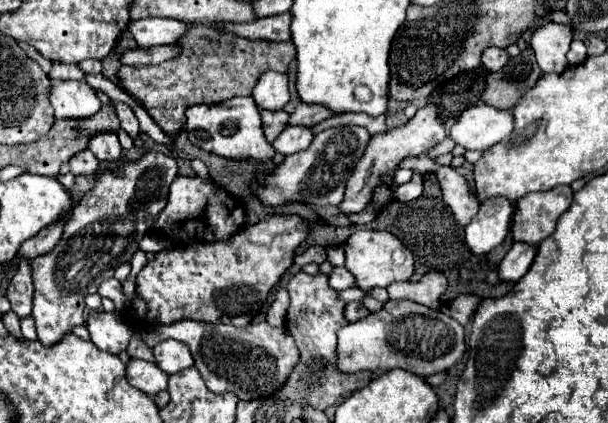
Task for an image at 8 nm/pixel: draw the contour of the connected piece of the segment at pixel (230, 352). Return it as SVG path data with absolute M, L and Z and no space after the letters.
M181 320L171 326L159 326L145 334L145 342L151 348L167 338L179 340L189 346L195 368L199 370L205 386L213 394L231 392L239 400L247 402L267 398L279 392L287 384L293 368L299 364L299 350L289 330L285 326L275 328L267 320L261 320L259 324L249 324L245 328Z

